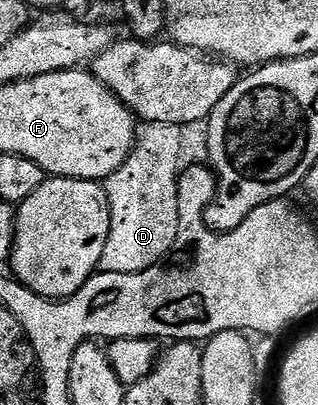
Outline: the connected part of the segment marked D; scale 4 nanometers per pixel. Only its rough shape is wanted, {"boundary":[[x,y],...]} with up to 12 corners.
{"boundary":[[144,123],[103,180],[100,271],[160,263],[178,234],[181,128]]}

